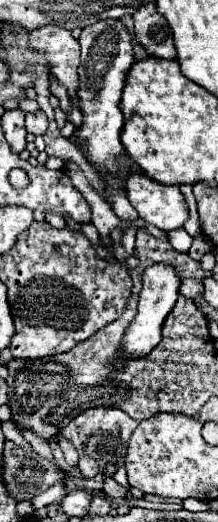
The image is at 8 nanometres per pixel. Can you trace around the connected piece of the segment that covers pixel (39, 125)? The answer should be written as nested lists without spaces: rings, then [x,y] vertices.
[[[44,111],[26,113],[26,131],[32,135],[44,135],[48,131],[48,119]]]

